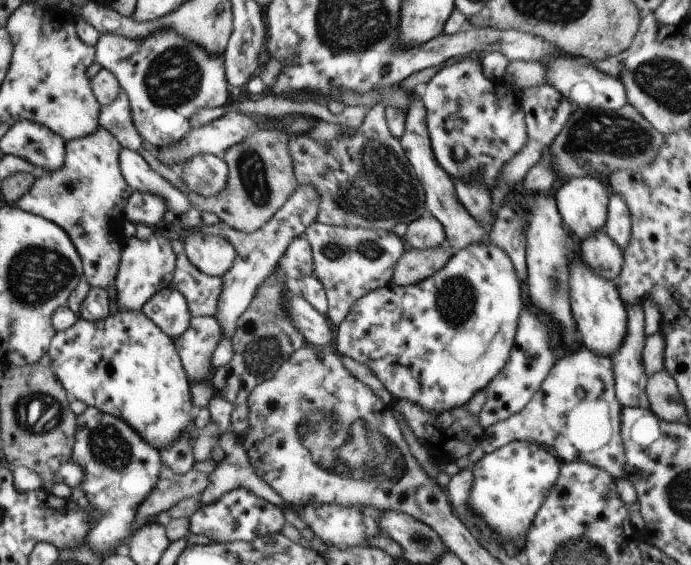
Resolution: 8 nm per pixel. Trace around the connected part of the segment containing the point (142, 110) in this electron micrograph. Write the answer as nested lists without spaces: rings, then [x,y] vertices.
[[[156,30],[144,40],[101,34],[94,50],[94,62],[112,72],[128,95],[138,134],[158,149],[178,142],[190,132],[194,112],[220,108],[230,102],[224,54],[212,56],[206,48],[172,30]]]

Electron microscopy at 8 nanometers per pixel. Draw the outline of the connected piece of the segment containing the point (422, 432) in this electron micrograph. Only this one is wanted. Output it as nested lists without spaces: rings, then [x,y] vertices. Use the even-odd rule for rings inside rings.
[[[395,400],[391,409],[404,416],[408,428],[414,432],[414,436],[420,440],[420,444],[423,444],[426,452],[439,467],[442,463],[457,462],[458,458],[468,456],[484,436],[484,431],[478,424],[478,417],[472,416],[463,406],[446,410],[442,414],[434,414],[434,412],[426,412],[422,406],[412,404],[408,400]]]

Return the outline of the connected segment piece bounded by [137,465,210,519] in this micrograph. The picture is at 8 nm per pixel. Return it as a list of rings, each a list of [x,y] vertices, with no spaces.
[[[168,466],[160,468],[160,478],[150,496],[137,510],[141,518],[152,518],[168,511],[182,499],[201,495],[208,486],[209,474],[192,468],[186,474],[176,474]]]

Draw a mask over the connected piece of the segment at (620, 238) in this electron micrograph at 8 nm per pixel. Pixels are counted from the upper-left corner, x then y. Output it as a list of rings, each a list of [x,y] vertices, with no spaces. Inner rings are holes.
[[[612,192],[609,195],[607,218],[605,233],[624,252],[626,246],[630,244],[630,237],[632,236],[631,214],[626,202],[618,194]]]

